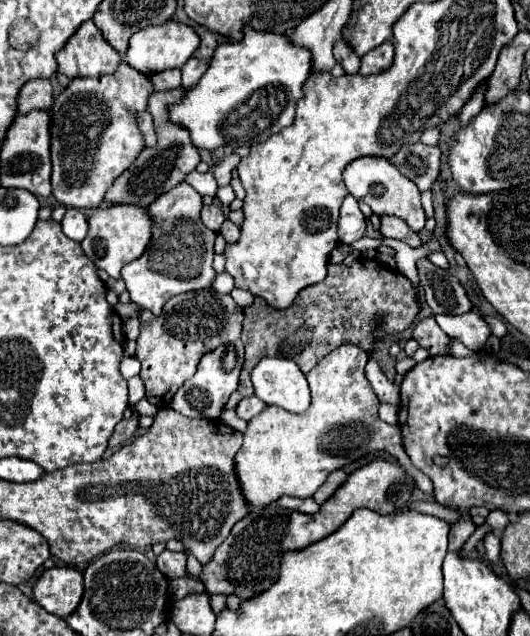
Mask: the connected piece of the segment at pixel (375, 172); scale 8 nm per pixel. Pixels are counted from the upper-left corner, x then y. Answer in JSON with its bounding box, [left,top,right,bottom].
[344,157,426,231]

